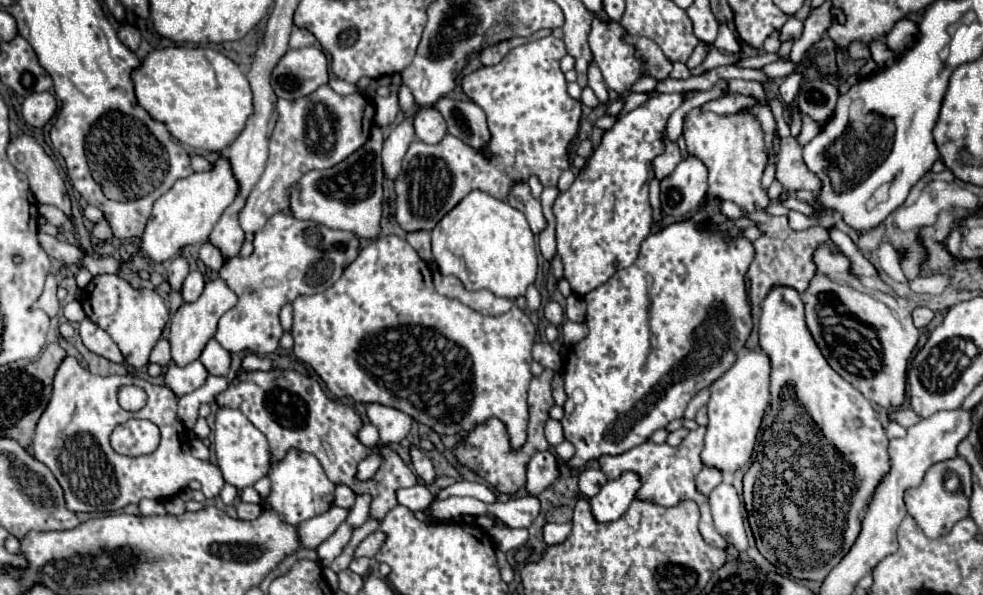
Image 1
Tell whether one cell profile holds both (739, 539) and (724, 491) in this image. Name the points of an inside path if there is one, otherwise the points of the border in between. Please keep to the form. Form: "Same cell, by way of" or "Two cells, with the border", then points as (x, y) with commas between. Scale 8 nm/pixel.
Same cell, by way of (733, 516)

